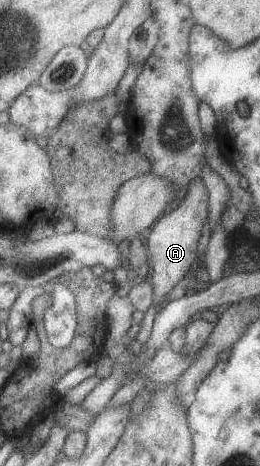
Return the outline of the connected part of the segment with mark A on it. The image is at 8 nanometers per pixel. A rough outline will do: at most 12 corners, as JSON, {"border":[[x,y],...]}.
{"border":[[200,176],[145,240],[154,305],[198,261],[209,215]]}

